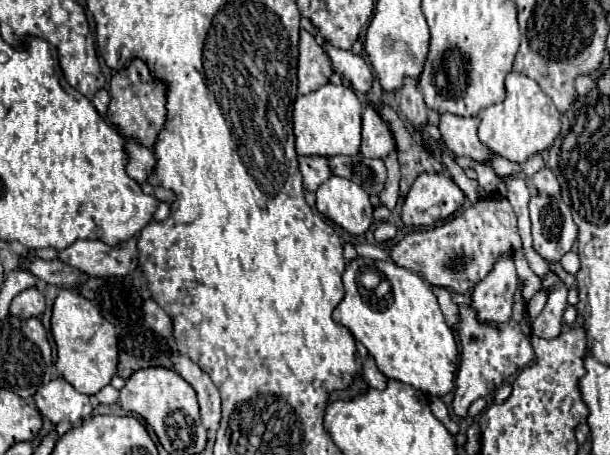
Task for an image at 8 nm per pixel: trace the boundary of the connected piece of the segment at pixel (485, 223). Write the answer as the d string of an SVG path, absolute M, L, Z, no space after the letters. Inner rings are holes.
M481 199L471 205L455 219L449 219L433 229L409 233L401 243L397 243L391 251L391 259L411 269L429 285L451 287L457 293L469 293L477 281L481 281L493 267L497 255L507 253L515 255L515 249L521 247L521 237L517 231L517 217L507 199Z

